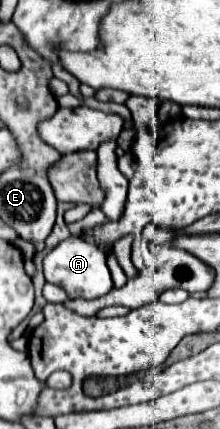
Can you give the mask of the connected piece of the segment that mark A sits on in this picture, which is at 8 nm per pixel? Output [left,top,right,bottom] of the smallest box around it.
[42,236,114,298]

